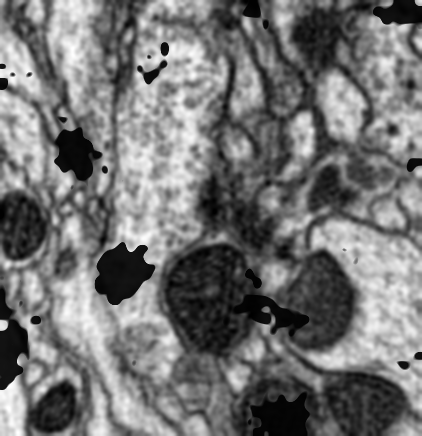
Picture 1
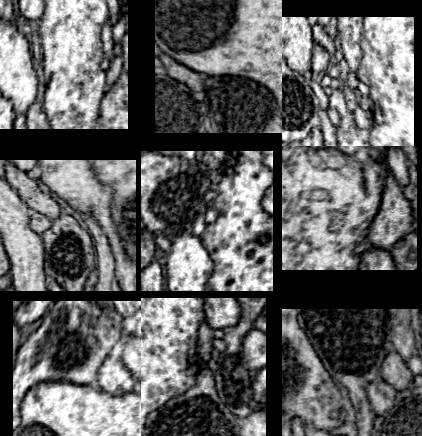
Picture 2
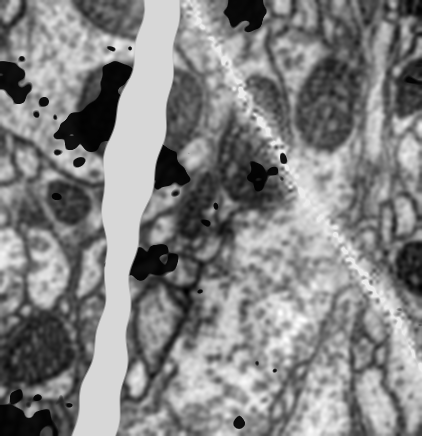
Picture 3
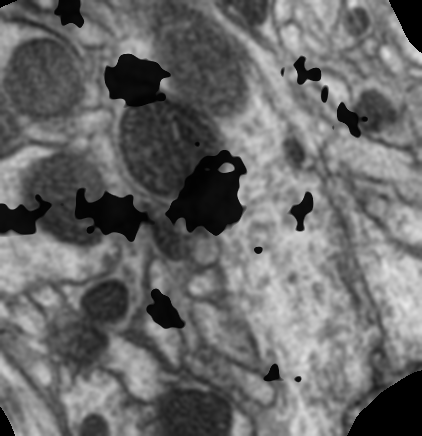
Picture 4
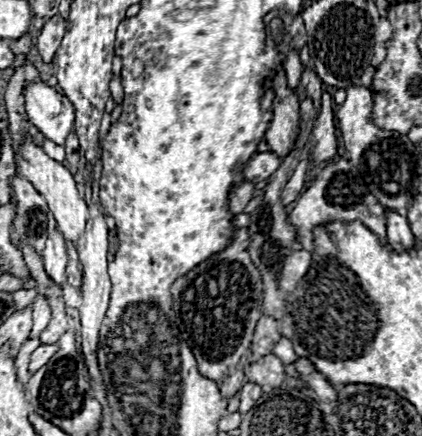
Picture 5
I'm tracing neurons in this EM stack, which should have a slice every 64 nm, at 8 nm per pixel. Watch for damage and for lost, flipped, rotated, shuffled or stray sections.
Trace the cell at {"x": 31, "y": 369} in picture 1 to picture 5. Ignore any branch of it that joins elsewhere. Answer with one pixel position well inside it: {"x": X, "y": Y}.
{"x": 39, "y": 359}

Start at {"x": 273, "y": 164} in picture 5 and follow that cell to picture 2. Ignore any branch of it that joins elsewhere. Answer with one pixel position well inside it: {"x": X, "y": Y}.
{"x": 222, "y": 311}

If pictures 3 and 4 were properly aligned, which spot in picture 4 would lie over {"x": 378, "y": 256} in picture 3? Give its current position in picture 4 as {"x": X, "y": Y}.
{"x": 343, "y": 132}

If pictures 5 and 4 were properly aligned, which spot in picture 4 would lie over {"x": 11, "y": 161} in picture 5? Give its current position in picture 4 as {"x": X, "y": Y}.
{"x": 414, "y": 154}

